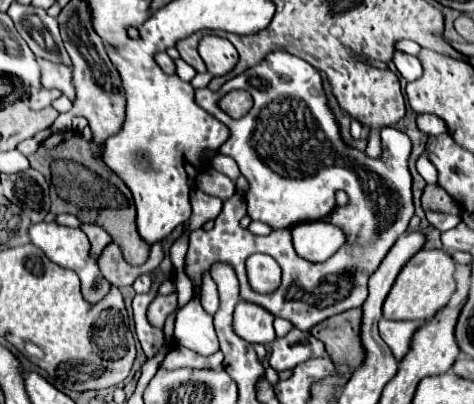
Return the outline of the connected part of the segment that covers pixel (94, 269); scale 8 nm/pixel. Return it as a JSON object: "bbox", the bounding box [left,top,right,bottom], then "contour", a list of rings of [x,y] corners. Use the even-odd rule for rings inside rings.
{"bbox":[30,222,110,304],"contour":[[[40,222],[40,224],[34,224],[30,228],[30,240],[54,264],[58,264],[62,268],[70,268],[78,274],[80,284],[82,284],[82,296],[88,304],[98,304],[110,292],[110,282],[102,276],[98,260],[92,258],[92,246],[90,246],[86,234],[80,228],[68,228],[68,226],[60,226],[60,224],[54,224],[54,222]]]}

